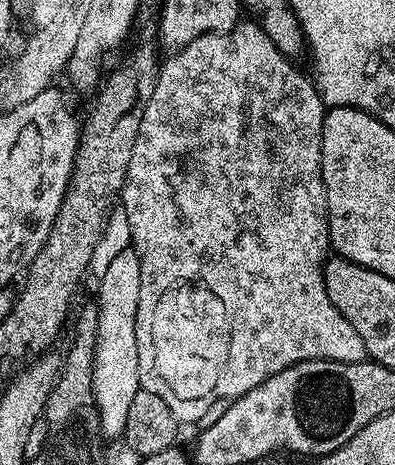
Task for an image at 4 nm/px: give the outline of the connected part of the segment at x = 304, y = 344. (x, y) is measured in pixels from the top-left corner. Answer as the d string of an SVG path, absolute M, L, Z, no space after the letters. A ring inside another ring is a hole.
M252 20L241 21L223 34L204 34L168 57L172 58L165 62L163 59L156 75L154 96L150 96L150 104L146 104L146 112L142 112L138 140L134 140L134 152L130 152L130 164L118 202L124 205L124 214L128 217L128 234L132 237L130 246L140 258L142 268L142 289L138 291L136 321L140 384L143 389L154 392L154 396L162 396L177 423L184 424L198 421L208 402L216 402L219 398L238 399L250 392L250 388L299 362L363 362L366 355L362 336L358 336L350 320L346 320L346 316L334 308L326 292L324 264L330 254L328 201L326 189L312 186L312 174L316 174L316 170L308 170L308 174L296 174L296 170L292 170L292 174L284 178L284 174L272 166L272 158L268 158L268 154L264 154L264 162L268 162L268 166L256 166L256 118L272 110L272 98L276 98L276 90L280 90L280 82L284 82L284 66L289 59L281 54L264 29ZM180 402L196 402L196 406L180 406Z

